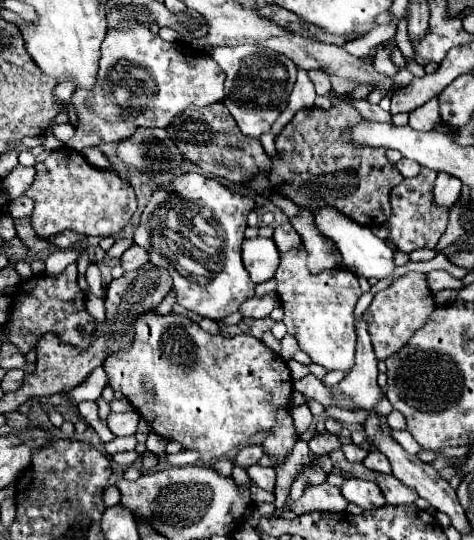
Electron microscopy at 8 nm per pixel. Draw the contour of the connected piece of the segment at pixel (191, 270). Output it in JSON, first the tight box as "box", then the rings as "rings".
{"box":[135,173,255,321],"rings":[[[185,173],[153,193],[135,231],[135,243],[149,253],[149,261],[155,267],[165,267],[169,271],[169,275],[173,277],[175,299],[181,307],[215,321],[225,319],[227,315],[235,313],[245,299],[255,295],[255,283],[251,281],[241,261],[241,243],[245,239],[243,233],[247,229],[247,215],[253,207],[255,201],[251,195],[233,193],[205,175]]]}

